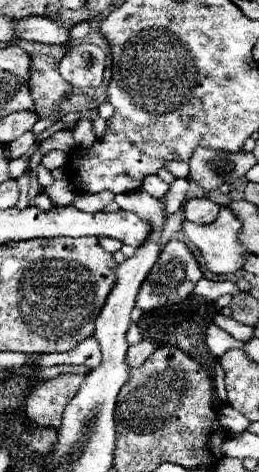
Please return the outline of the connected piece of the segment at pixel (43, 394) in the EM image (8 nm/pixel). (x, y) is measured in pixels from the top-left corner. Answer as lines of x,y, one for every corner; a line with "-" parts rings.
59,374
53,380
37,384
27,402
25,410
31,420
35,420
39,426
51,426
59,428
61,426
61,414
69,400
79,392
79,386
85,376
75,376
75,374

